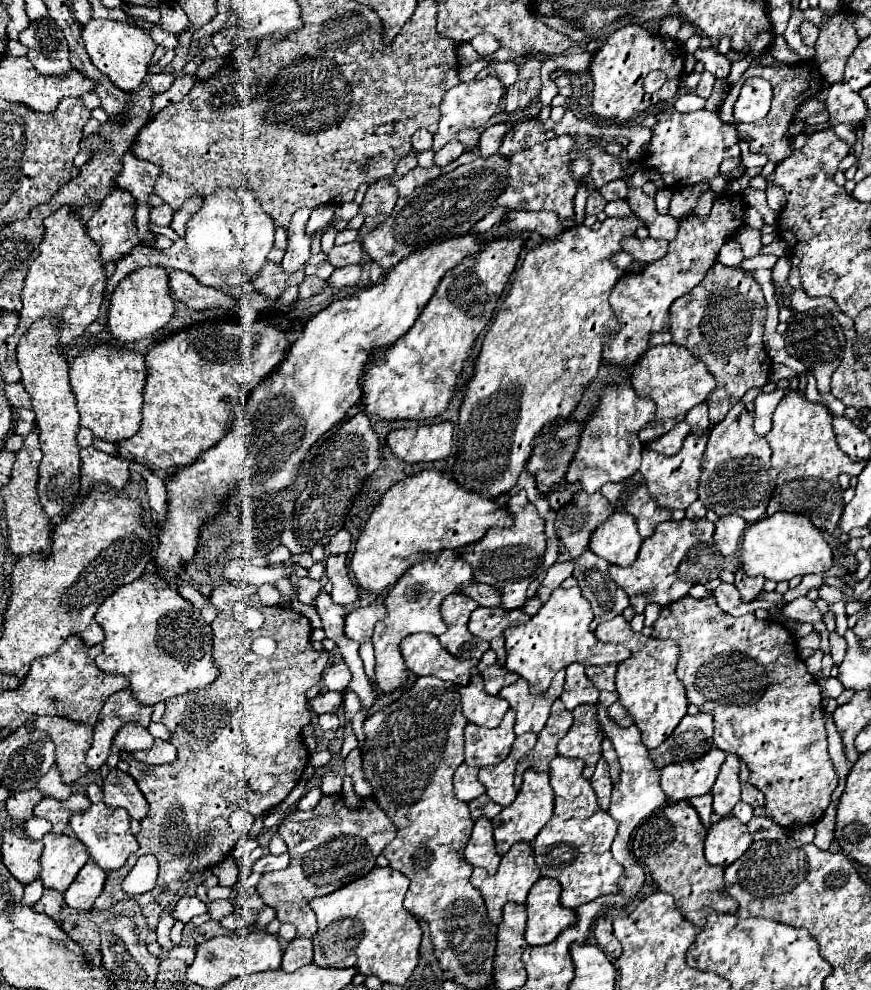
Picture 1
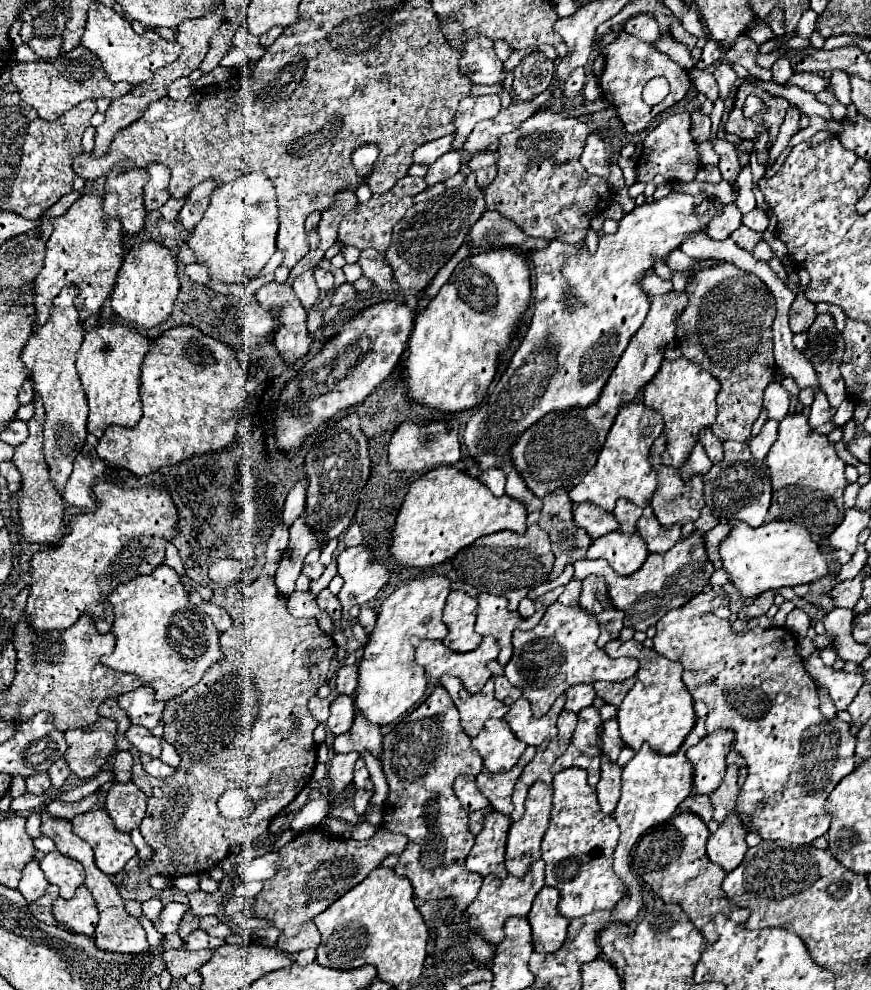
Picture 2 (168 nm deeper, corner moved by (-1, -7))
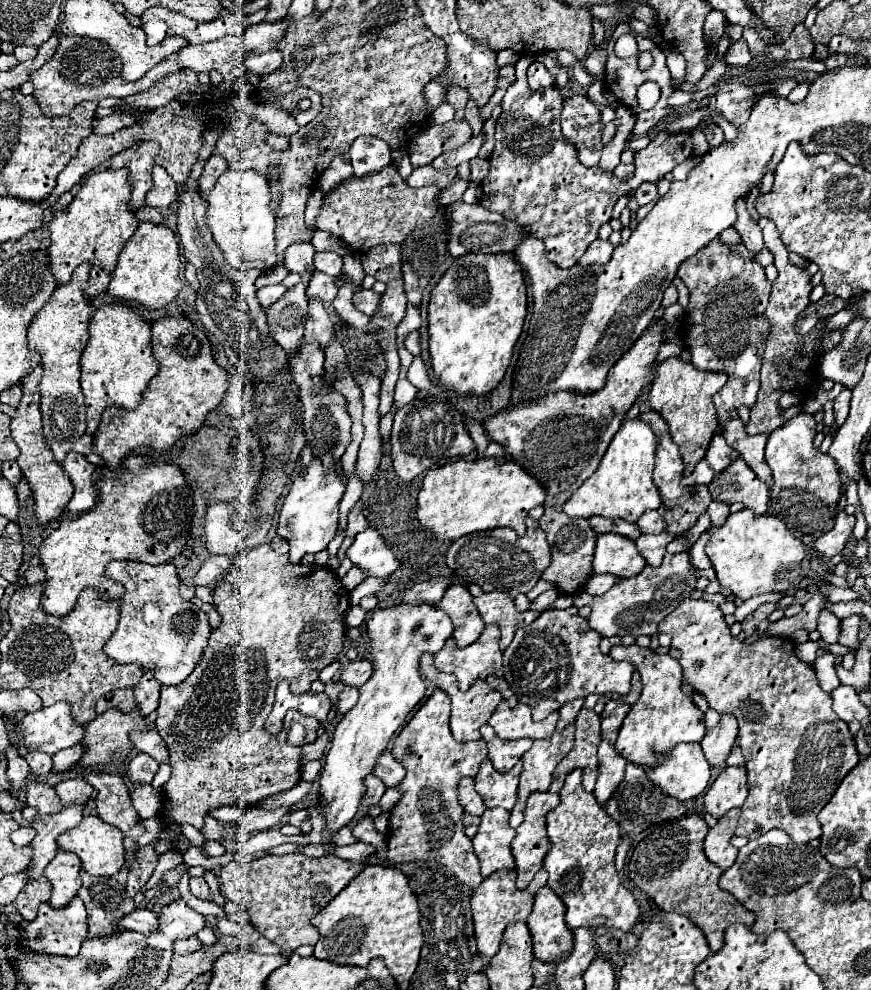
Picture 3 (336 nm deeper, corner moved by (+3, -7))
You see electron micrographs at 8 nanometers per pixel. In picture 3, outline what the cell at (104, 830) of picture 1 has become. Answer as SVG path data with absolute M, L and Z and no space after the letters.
M84 816L82 824L72 830L66 830L56 840L58 848L64 852L74 852L82 860L82 868L92 876L114 876L124 866L124 846L122 846L122 832L118 828L106 824L98 816Z

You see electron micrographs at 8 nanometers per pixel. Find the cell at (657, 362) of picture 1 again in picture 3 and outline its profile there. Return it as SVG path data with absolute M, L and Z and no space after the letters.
M668 358L656 368L656 378L648 400L652 410L658 410L670 426L670 436L682 452L686 476L706 456L708 444L718 432L718 416L712 404L712 396L726 384L726 380L728 376L724 372L702 372L680 358Z

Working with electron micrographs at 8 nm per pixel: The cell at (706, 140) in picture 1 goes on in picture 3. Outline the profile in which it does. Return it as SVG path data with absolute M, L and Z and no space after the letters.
M522 56L516 64L518 80L508 88L502 100L502 114L496 120L496 148L490 156L490 172L482 180L482 198L480 204L492 212L500 212L504 218L526 226L546 244L546 256L560 268L574 266L580 256L586 252L588 244L598 238L598 228L612 218L612 208L616 200L624 194L634 192L642 182L658 182L668 172L674 170L680 162L692 156L692 140L686 132L658 132L648 148L636 152L634 158L634 176L628 180L616 178L612 172L604 172L600 166L582 166L576 158L574 148L566 144L566 138L560 130L560 110L562 94L558 88L542 88L538 92L528 88L526 70L534 62L532 56Z

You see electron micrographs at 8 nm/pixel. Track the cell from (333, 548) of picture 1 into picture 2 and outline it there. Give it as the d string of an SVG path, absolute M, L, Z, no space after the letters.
M352 524L346 534L344 534L344 546L350 548L350 546L358 546L362 542L362 532L360 532L360 526L358 524Z

